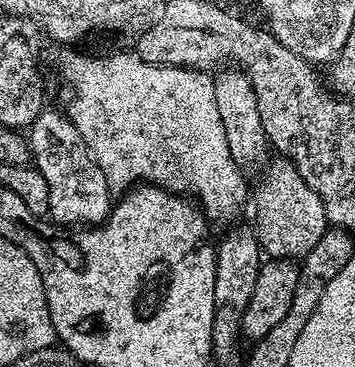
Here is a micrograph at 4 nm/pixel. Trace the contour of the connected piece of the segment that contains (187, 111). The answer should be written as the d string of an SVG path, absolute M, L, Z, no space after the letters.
M67 51L62 55L61 63L65 81L73 88L68 116L99 163L114 194L124 194L138 183L158 185L171 193L196 199L209 219L229 217L244 201L246 204L247 177L235 159L231 159L223 119L219 119L219 106L215 103L214 78L208 72L180 69L174 65L152 65L140 55L133 55L130 61L128 58L119 63L92 67L86 61L75 60L73 53Z

